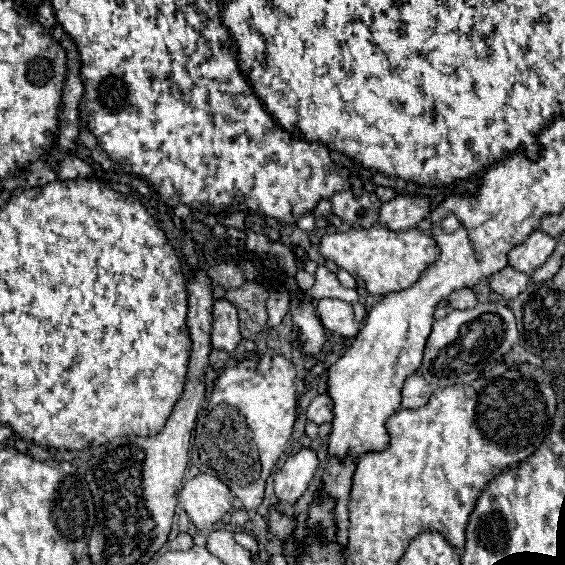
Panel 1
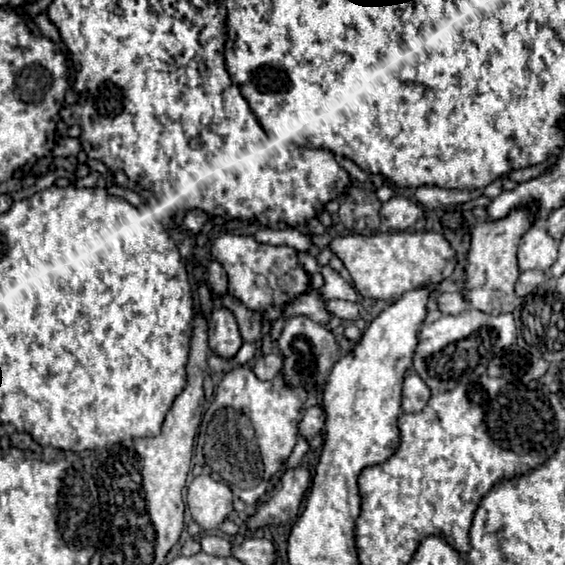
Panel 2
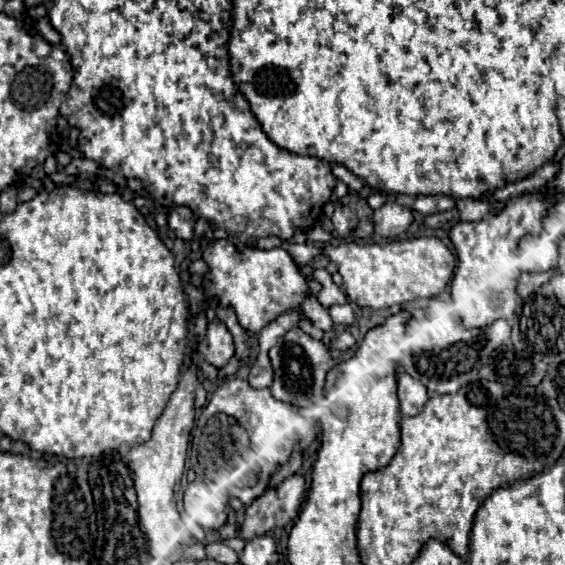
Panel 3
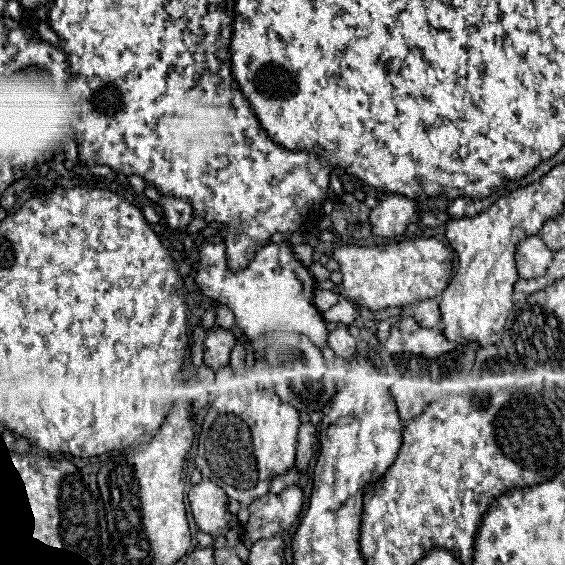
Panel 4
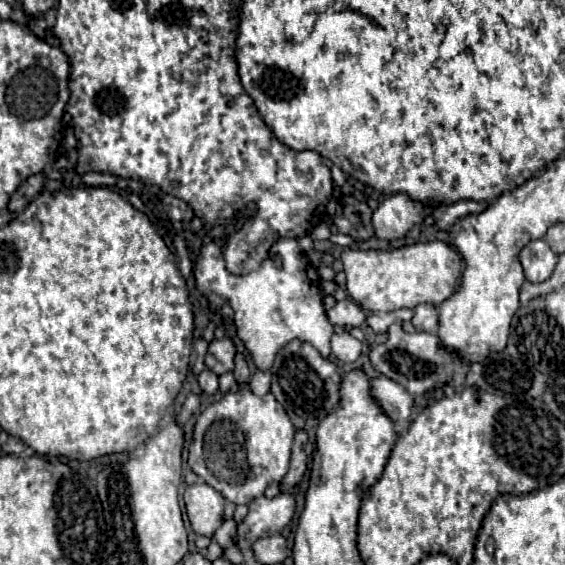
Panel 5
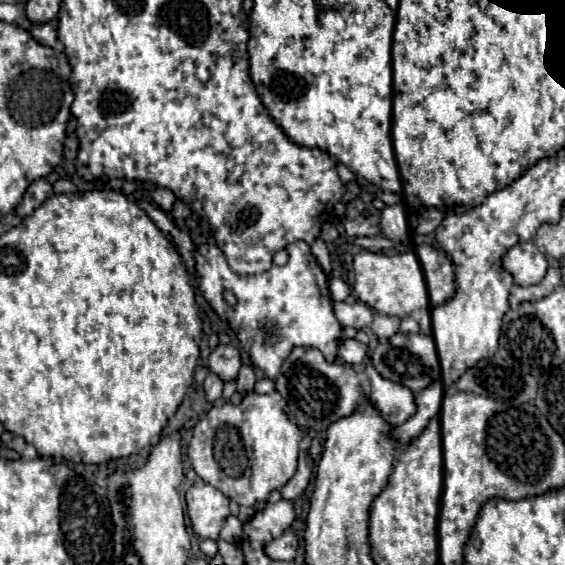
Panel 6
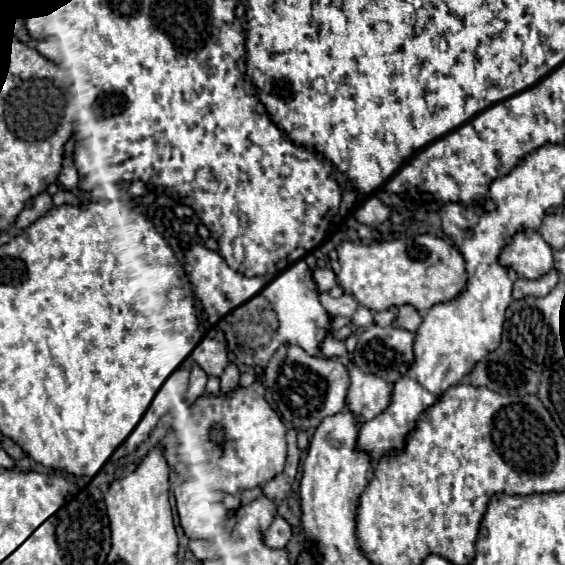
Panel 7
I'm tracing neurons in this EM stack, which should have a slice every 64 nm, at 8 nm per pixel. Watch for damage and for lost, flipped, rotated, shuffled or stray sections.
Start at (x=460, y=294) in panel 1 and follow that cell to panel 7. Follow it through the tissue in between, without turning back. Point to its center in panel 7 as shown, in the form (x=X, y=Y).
(x=407, y=317)

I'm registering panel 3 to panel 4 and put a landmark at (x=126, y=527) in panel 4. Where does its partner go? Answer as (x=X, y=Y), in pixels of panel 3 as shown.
(x=119, y=530)

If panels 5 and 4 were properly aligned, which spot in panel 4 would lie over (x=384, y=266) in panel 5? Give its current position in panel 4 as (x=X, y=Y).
(x=380, y=266)

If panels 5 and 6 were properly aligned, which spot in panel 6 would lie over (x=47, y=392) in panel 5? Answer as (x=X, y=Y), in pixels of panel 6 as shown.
(x=52, y=392)

